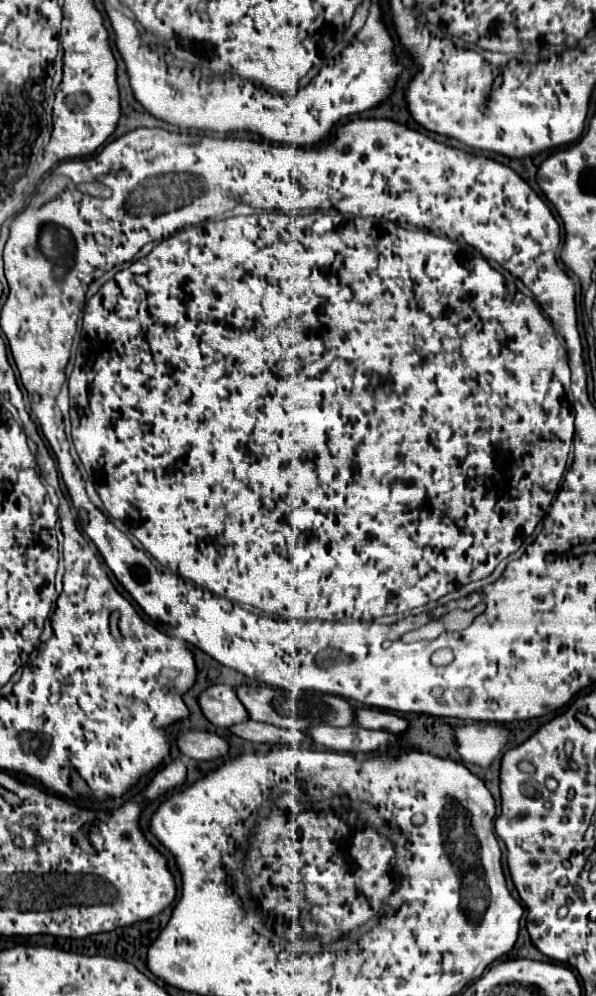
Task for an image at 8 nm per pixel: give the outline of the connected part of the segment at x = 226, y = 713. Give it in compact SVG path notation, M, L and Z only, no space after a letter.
M210 685L198 695L198 705L204 717L216 727L230 727L246 719L246 709L228 685Z

